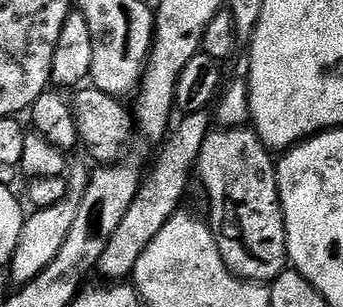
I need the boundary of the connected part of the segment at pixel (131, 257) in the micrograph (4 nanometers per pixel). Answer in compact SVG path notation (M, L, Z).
M207 111L189 113L182 119L184 121L179 126L176 124L166 134L165 140L162 142L162 144L164 143L163 150L160 151L159 158L156 159L155 166L151 169L151 174L148 177L146 174L142 178L129 211L125 211L125 219L121 219L121 227L117 227L117 231L113 231L105 251L101 255L97 273L103 277L111 277L107 279L112 282L120 282L134 274L137 259L141 259L145 247L149 247L149 243L153 243L153 239L157 237L157 231L161 231L161 227L165 227L165 223L169 223L173 214L180 212L179 200L186 193L187 183L191 177L193 179L193 170L196 168L203 140L213 128L212 114Z

